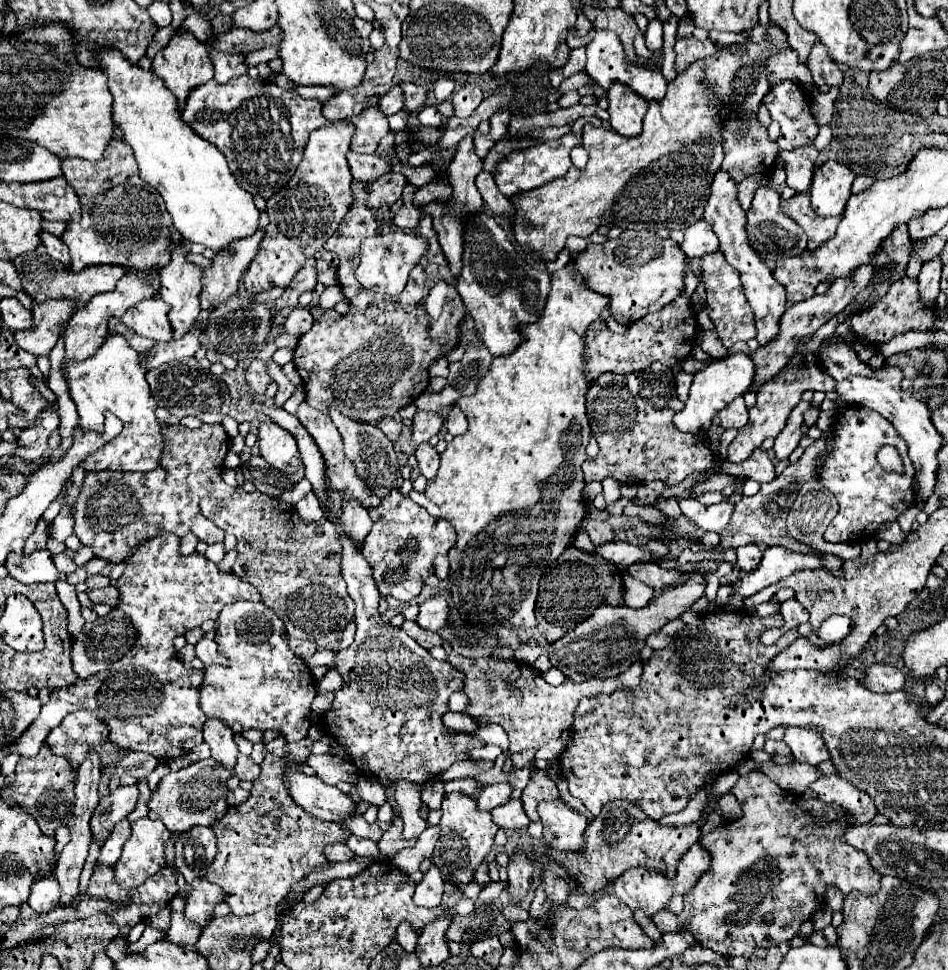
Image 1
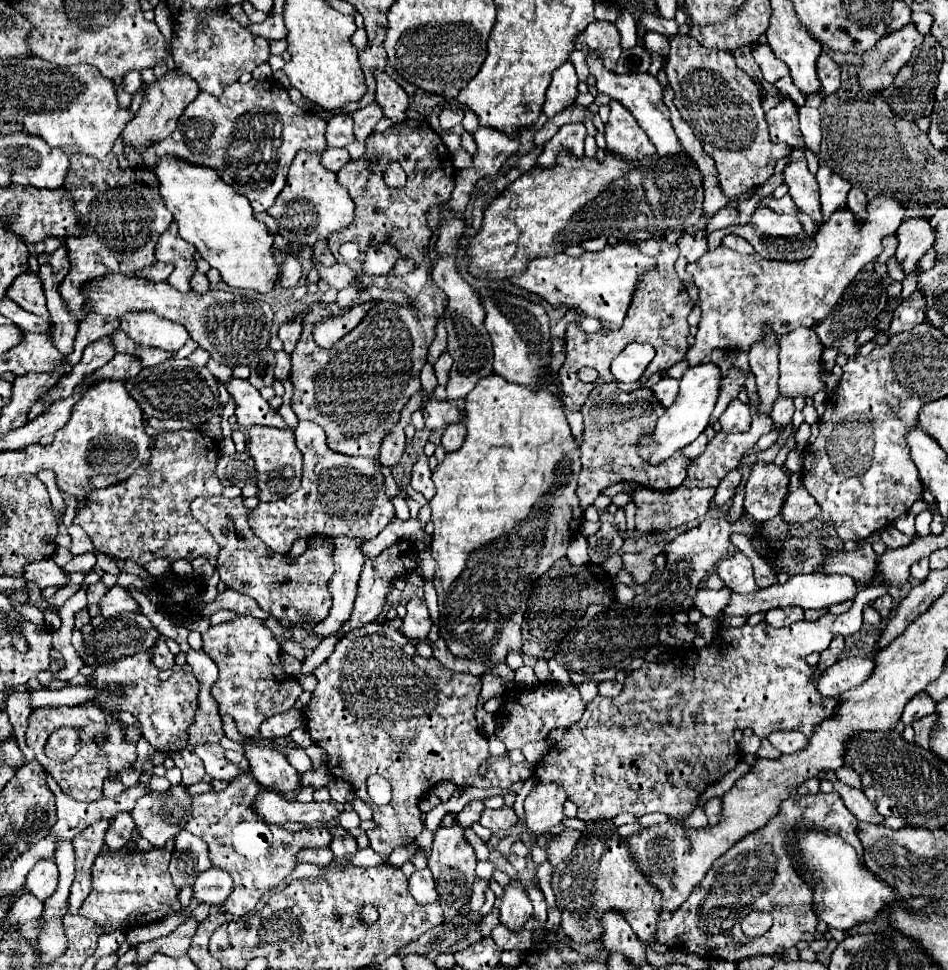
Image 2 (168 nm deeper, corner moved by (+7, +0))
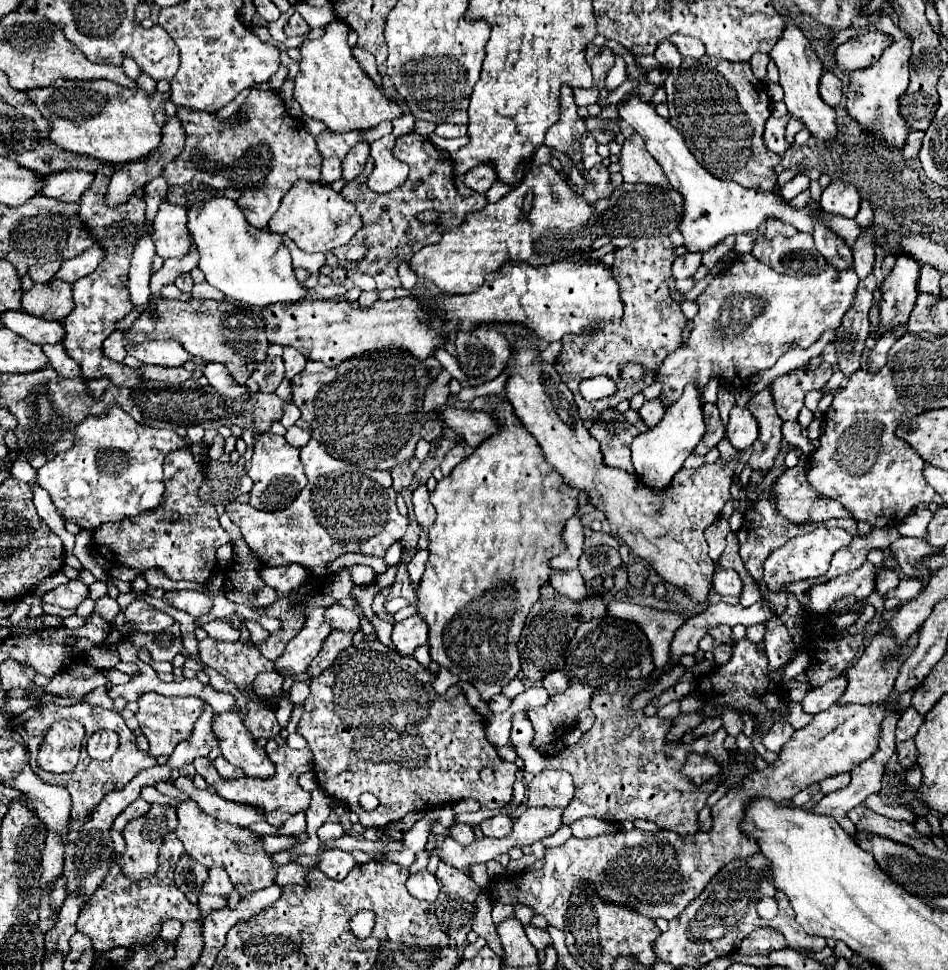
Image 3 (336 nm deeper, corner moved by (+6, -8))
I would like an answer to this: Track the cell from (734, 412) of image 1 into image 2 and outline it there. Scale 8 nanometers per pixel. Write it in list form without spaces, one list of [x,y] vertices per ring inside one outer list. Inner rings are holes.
[[[733,400],[725,414],[719,418],[719,424],[725,432],[747,432],[751,426],[751,410],[741,400]]]

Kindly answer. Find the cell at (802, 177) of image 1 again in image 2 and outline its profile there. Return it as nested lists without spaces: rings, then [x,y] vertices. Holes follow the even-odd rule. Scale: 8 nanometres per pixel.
[[[793,150],[789,154],[791,164],[785,166],[785,184],[789,186],[789,196],[797,204],[799,210],[809,214],[817,226],[821,226],[823,214],[819,210],[819,190],[817,190],[817,180],[813,174],[807,170],[807,160],[803,150]]]

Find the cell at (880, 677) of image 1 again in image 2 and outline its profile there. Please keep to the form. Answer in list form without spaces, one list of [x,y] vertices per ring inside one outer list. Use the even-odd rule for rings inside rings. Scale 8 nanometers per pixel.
[[[841,658],[833,666],[829,666],[821,678],[817,680],[817,690],[823,696],[839,696],[845,690],[851,690],[863,684],[873,672],[873,660],[869,658]]]

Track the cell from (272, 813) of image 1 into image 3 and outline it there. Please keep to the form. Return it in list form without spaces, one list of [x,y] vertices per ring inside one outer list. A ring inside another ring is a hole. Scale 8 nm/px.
[[[186,800],[178,806],[178,840],[184,844],[188,856],[196,858],[206,868],[224,868],[238,890],[240,898],[246,898],[252,892],[268,888],[274,884],[278,864],[266,854],[260,836],[248,828],[220,822],[200,810],[200,806],[192,800]]]

